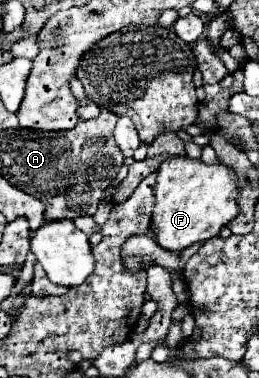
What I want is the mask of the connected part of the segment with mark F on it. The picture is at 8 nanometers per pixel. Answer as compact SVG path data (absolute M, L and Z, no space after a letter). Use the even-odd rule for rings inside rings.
M169 157L157 171L155 185L155 209L153 209L153 233L161 247L181 251L197 241L217 237L221 227L227 225L239 213L239 181L231 167L225 163L207 165L201 159Z

